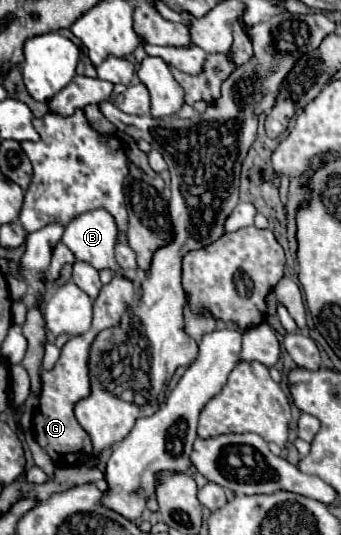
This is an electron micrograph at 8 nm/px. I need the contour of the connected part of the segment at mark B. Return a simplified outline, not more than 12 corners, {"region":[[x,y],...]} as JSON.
{"region":[[107,210],[71,220],[61,242],[77,260],[129,276],[115,262]]}

